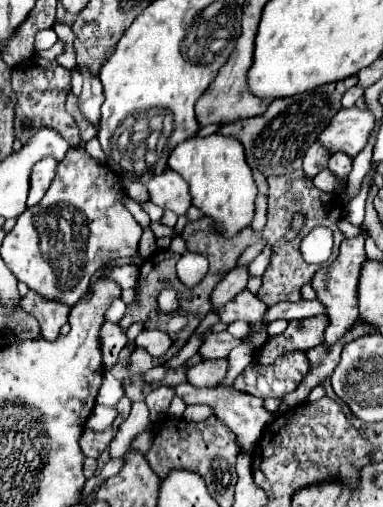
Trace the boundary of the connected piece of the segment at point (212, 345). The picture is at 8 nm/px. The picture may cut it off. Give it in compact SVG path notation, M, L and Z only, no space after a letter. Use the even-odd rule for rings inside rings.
M227 331L221 333L207 333L203 339L203 345L199 347L199 355L203 357L203 361L207 359L225 359L229 357L231 349L237 347L241 341L235 339L233 335L229 335Z

